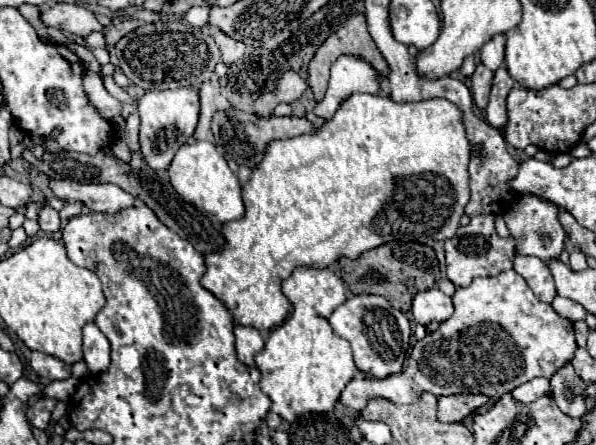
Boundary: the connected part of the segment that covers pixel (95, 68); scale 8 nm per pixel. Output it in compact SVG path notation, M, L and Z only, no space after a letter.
M70 42L68 44L68 48L72 48L76 54L78 54L78 58L82 60L82 64L88 68L88 70L92 70L92 72L100 72L100 64L96 62L96 58L94 58L94 54L86 48L86 46L82 46L82 44L76 44L76 42Z

